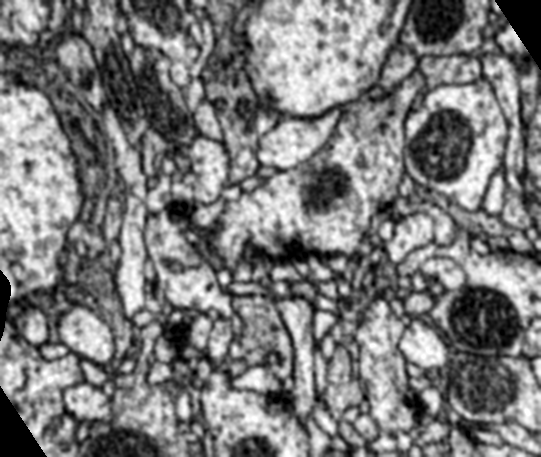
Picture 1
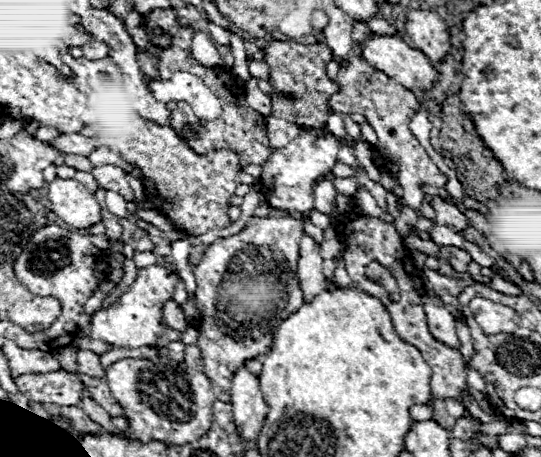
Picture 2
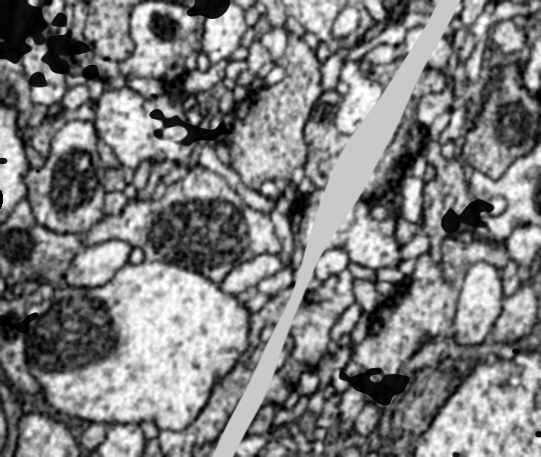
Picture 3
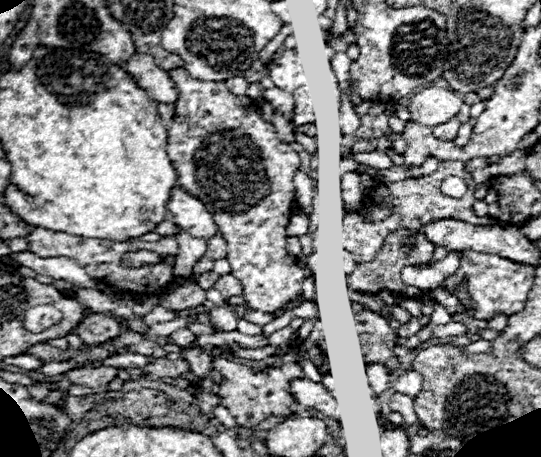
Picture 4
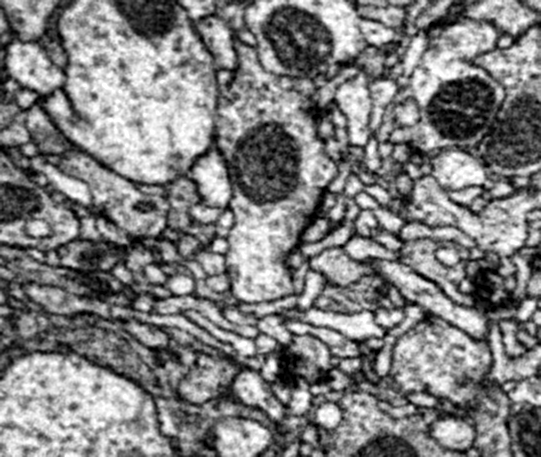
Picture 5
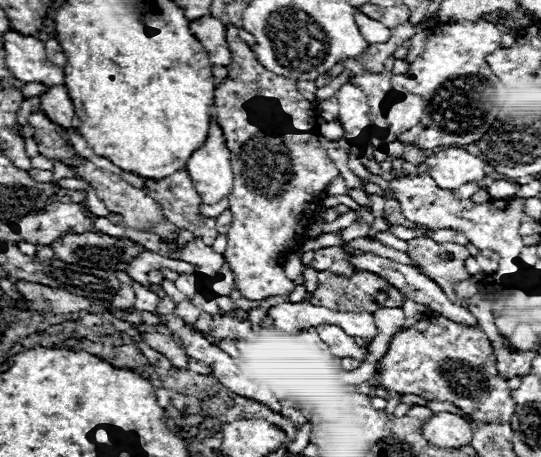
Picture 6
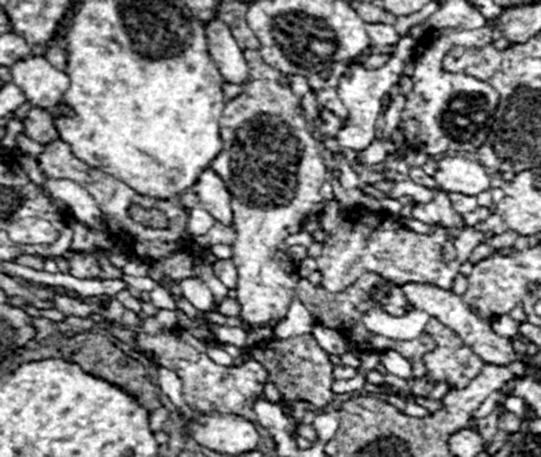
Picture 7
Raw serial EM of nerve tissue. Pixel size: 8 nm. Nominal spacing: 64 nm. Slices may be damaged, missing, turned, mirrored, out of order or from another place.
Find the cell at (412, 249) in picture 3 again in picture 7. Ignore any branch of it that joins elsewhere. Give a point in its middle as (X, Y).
(230, 336)

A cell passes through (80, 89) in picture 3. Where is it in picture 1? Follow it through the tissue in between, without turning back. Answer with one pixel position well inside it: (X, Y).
(492, 203)

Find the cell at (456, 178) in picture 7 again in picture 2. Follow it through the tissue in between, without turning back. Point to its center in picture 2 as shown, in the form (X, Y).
(71, 202)

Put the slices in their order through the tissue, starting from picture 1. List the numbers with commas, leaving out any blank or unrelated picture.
1, 6, 5, 4, 7, 2, 3

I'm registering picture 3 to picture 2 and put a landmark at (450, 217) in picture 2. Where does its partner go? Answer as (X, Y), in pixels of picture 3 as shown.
(355, 399)

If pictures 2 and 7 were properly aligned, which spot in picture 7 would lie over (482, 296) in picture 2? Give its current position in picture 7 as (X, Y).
(49, 244)

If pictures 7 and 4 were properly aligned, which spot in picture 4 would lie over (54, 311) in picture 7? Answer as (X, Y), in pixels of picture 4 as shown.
(87, 387)

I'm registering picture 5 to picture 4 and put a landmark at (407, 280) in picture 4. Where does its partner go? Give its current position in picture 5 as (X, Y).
(365, 323)

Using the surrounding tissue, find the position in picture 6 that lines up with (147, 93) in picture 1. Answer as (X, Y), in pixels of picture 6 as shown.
(90, 257)

